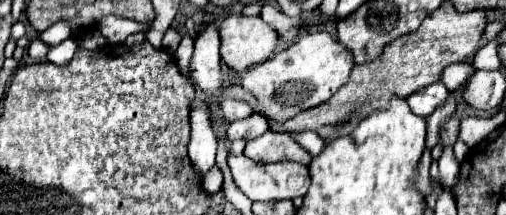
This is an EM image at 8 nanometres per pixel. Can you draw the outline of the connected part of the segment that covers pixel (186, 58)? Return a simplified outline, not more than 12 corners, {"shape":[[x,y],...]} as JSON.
{"shape":[[182,35],[174,57],[184,75],[188,75],[194,39],[190,35]]}

